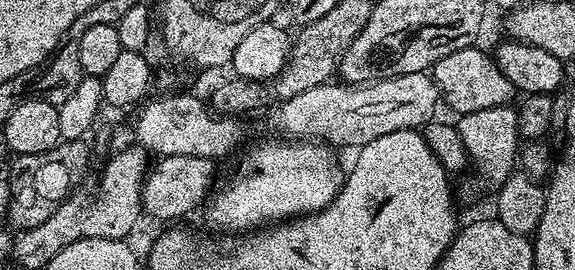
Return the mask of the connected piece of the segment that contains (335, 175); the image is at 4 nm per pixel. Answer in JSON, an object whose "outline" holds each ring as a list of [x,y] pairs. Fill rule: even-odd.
{"outline":[[[276,141],[254,146],[237,163],[236,174],[211,194],[206,210],[214,228],[252,231],[283,223],[325,209],[340,194],[346,173],[343,168],[340,170],[333,146],[318,141]]]}

